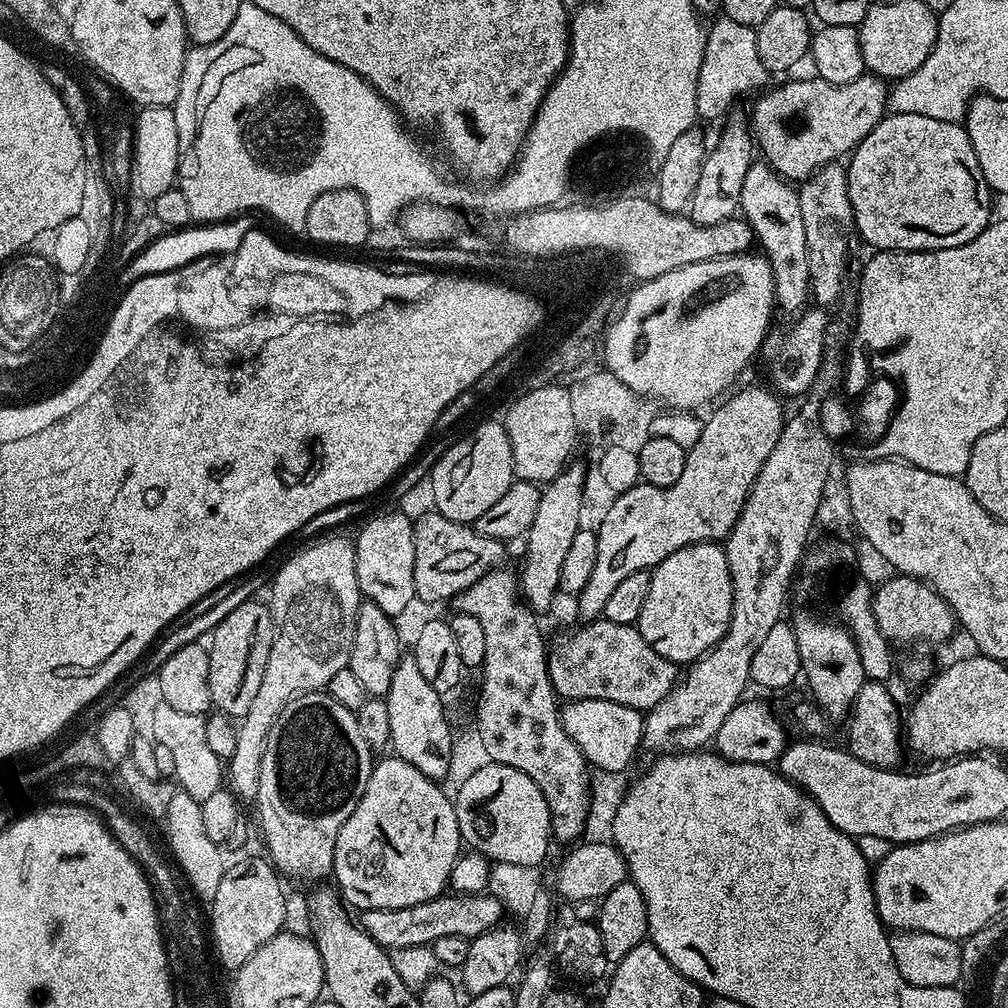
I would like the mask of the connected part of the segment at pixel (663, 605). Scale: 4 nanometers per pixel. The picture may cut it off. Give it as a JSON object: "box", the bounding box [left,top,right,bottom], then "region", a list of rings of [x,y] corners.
{"box":[635,543,732,666],"region":[[[719,543],[691,544],[682,550],[674,550],[670,558],[651,569],[648,585],[650,594],[646,594],[646,602],[642,602],[642,614],[635,625],[640,629],[642,638],[646,638],[646,642],[650,642],[650,646],[654,646],[654,650],[658,650],[662,658],[674,662],[677,666],[691,666],[726,634],[732,617],[732,583],[730,566]]]}

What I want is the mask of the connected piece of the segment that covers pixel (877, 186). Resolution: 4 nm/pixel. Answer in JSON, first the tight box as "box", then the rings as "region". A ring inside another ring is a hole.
{"box":[846,112,994,252],"region":[[[892,112],[852,149],[846,169],[854,228],[872,250],[933,252],[939,248],[957,248],[978,238],[994,216],[994,193],[983,177],[965,125],[960,122],[951,124],[926,118],[926,114]]]}

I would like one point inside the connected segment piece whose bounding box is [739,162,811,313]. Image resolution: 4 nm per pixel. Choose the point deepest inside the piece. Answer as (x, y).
(770, 204)

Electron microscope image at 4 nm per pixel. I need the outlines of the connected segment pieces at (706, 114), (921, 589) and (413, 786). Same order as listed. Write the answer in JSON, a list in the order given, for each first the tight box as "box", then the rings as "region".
[{"box":[696,18,770,121],"region":[[[727,18],[716,19],[711,21],[712,28],[710,24],[707,29],[708,37],[702,54],[702,70],[698,70],[696,115],[701,121],[718,119],[727,110],[731,100],[738,99],[743,92],[755,93],[763,89],[769,83],[767,80],[770,80],[769,72],[762,66],[762,58],[758,58],[755,27]]]},{"box":[872,574,958,644],"region":[[[899,574],[893,575],[893,577],[893,580],[886,581],[881,588],[877,587],[872,598],[872,609],[874,618],[878,622],[878,630],[882,630],[886,639],[895,643],[897,640],[900,644],[912,644],[915,640],[920,644],[940,644],[952,631],[957,631],[958,624],[952,615],[952,609],[927,582]]]},{"box":[334,754,462,909],"region":[[[388,754],[385,760],[377,759],[373,763],[366,790],[358,806],[354,806],[354,814],[346,818],[338,842],[334,842],[335,887],[349,909],[399,908],[400,888],[404,888],[403,899],[409,904],[430,902],[436,896],[445,895],[454,866],[462,855],[462,841],[453,797],[449,793],[447,796],[440,787],[437,781],[426,778],[422,770],[401,756]]]}]

